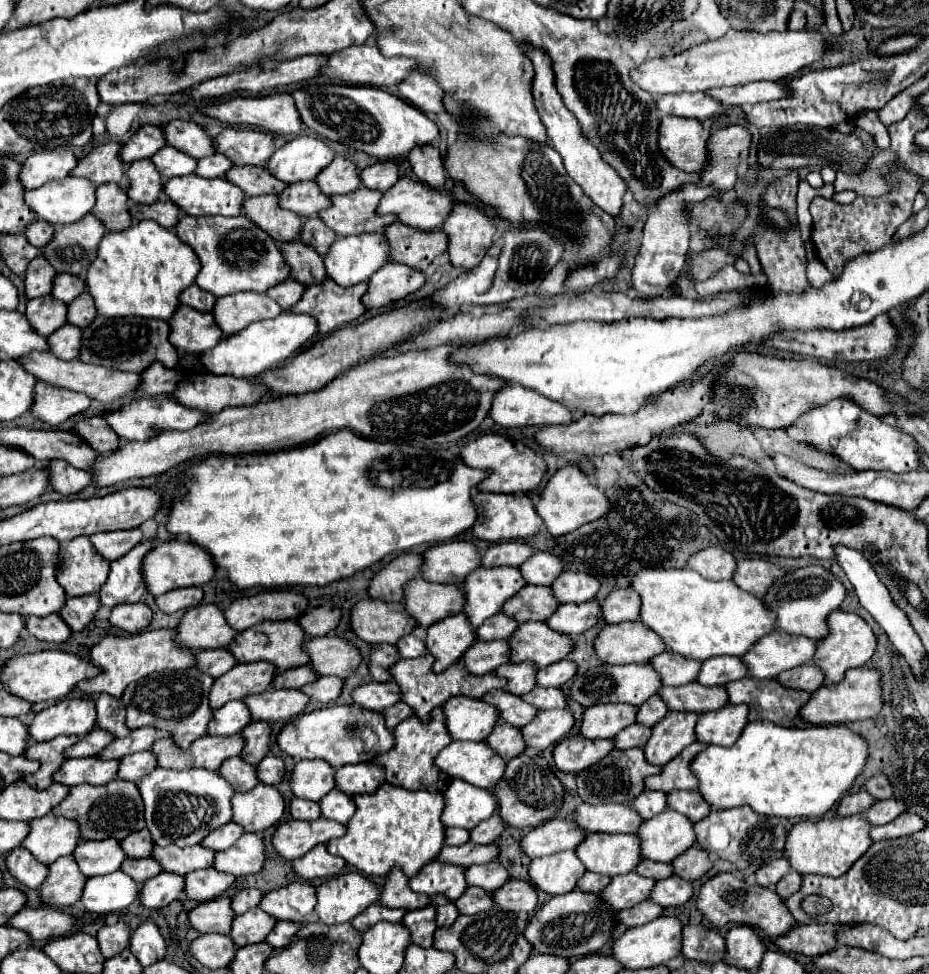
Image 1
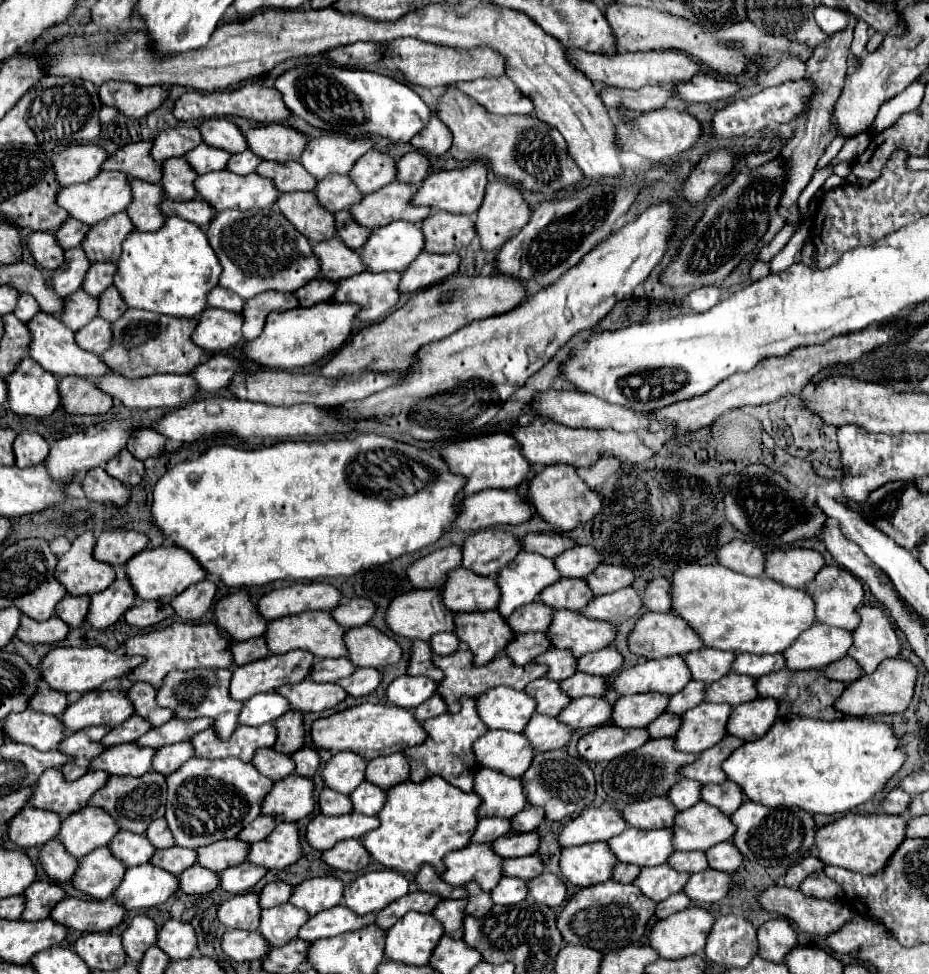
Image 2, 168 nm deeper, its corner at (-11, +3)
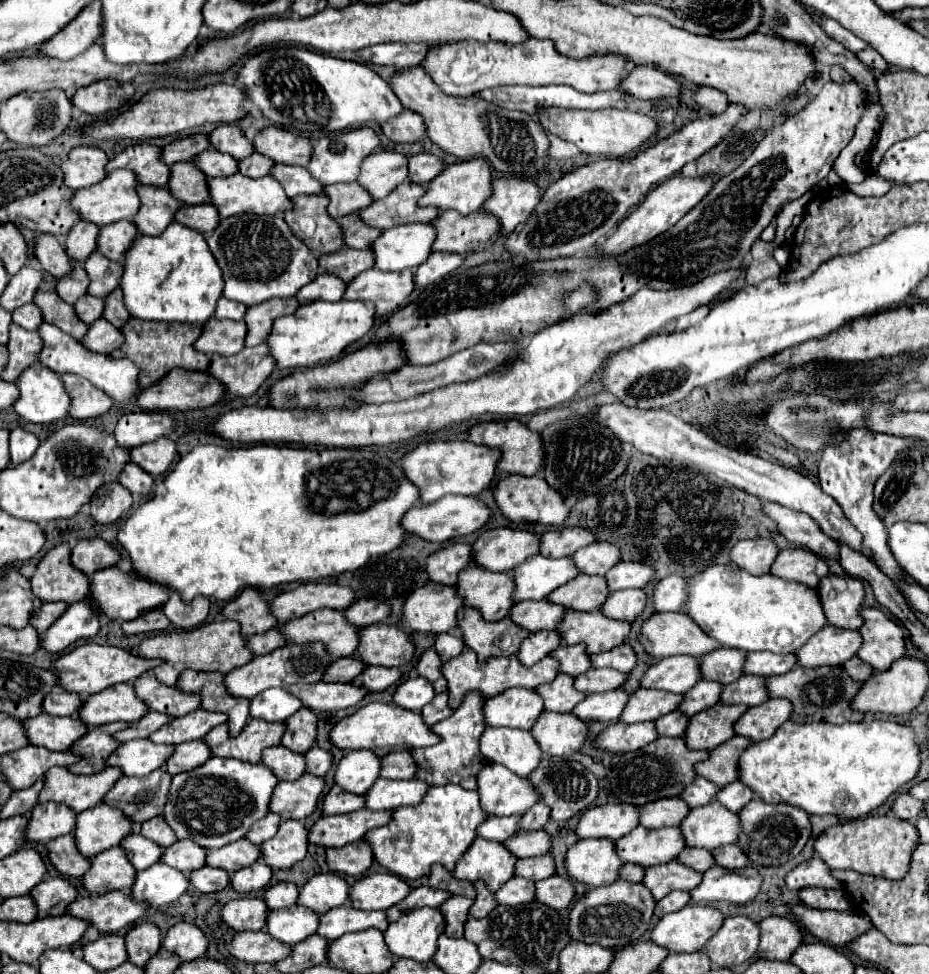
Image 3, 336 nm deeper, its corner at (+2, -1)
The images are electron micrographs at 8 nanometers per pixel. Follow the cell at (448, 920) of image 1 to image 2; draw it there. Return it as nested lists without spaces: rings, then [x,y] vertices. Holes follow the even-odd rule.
[[[475,882],[465,884],[465,888],[467,888],[467,908],[465,908],[465,914],[467,916],[485,916],[487,910],[493,906],[489,894],[483,892],[479,888],[479,884],[475,884]]]

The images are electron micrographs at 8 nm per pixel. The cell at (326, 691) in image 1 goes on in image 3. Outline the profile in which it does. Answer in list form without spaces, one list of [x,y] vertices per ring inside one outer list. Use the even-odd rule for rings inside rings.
[[[366,668],[356,680],[356,686],[364,686],[370,692],[376,690],[386,690],[392,684],[398,684],[402,678],[402,670],[400,668]]]

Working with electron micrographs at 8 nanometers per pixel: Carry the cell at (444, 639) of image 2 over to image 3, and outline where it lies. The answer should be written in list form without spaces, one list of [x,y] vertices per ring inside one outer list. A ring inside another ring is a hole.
[[[438,634],[434,650],[446,662],[446,660],[458,656],[464,650],[464,644],[462,644],[462,638],[456,638],[456,636],[450,636],[450,634]]]

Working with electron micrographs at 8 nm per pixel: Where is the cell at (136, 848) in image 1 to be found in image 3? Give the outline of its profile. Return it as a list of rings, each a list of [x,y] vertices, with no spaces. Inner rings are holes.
[[[162,816],[152,818],[152,820],[146,820],[142,824],[142,836],[158,842],[160,846],[170,846],[170,844],[176,842],[174,830],[166,824],[166,820],[162,820]]]

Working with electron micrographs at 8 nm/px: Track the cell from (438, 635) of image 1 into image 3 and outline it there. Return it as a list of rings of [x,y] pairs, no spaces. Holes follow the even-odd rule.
[[[464,606],[458,612],[458,626],[464,632],[464,644],[472,648],[482,662],[490,656],[518,654],[522,640],[530,634],[526,628],[514,624],[510,618],[488,622],[476,608],[470,606]]]

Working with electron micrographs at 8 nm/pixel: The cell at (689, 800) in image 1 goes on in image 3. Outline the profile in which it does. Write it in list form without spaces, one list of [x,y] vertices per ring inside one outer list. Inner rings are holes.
[[[738,780],[738,782],[732,782],[732,784],[724,786],[718,792],[716,800],[722,802],[722,806],[730,808],[732,812],[740,812],[752,800],[752,792],[750,792],[750,788],[746,788],[746,784],[742,784]]]

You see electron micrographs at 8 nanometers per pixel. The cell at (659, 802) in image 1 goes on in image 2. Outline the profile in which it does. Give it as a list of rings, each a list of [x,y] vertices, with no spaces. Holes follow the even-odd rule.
[[[681,778],[675,788],[671,788],[671,792],[667,794],[667,798],[671,798],[671,802],[679,808],[679,810],[685,810],[685,808],[691,808],[693,804],[699,802],[699,790],[701,790],[701,782],[693,782],[693,780],[685,780]]]

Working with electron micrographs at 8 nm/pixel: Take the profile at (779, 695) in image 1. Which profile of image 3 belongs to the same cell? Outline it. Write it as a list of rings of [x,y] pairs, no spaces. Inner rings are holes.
[[[796,666],[794,670],[782,674],[782,676],[770,676],[766,678],[768,690],[772,698],[786,698],[794,704],[792,720],[798,724],[824,720],[830,724],[844,724],[844,722],[862,722],[864,712],[852,710],[850,702],[862,688],[862,682],[846,676],[842,672],[842,666],[822,666],[822,668],[802,668]]]

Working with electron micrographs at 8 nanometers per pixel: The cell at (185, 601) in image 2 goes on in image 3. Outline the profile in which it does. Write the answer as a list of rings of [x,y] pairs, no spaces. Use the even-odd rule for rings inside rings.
[[[176,592],[170,594],[170,600],[162,606],[164,614],[170,618],[170,622],[180,630],[192,630],[200,626],[210,610],[210,602],[206,596],[194,598],[190,604],[184,604]]]

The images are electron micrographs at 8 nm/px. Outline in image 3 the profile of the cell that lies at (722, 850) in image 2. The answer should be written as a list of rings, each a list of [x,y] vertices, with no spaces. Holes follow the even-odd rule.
[[[728,844],[728,846],[720,846],[716,850],[712,850],[714,858],[718,860],[716,864],[722,866],[722,868],[732,868],[732,870],[738,870],[738,868],[744,868],[748,864],[746,860],[746,854],[736,846],[736,844]]]

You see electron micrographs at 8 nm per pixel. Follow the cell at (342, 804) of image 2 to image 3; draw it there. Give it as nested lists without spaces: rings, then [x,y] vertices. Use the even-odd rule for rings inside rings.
[[[334,786],[328,796],[324,798],[324,814],[346,814],[346,812],[354,812],[364,808],[364,796],[358,794],[350,794],[338,786]]]

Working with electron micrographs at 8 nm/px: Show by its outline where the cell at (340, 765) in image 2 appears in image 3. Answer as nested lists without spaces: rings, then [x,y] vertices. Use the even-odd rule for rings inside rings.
[[[354,750],[348,752],[336,770],[336,782],[346,792],[366,794],[374,780],[380,778],[382,758],[370,750]]]

